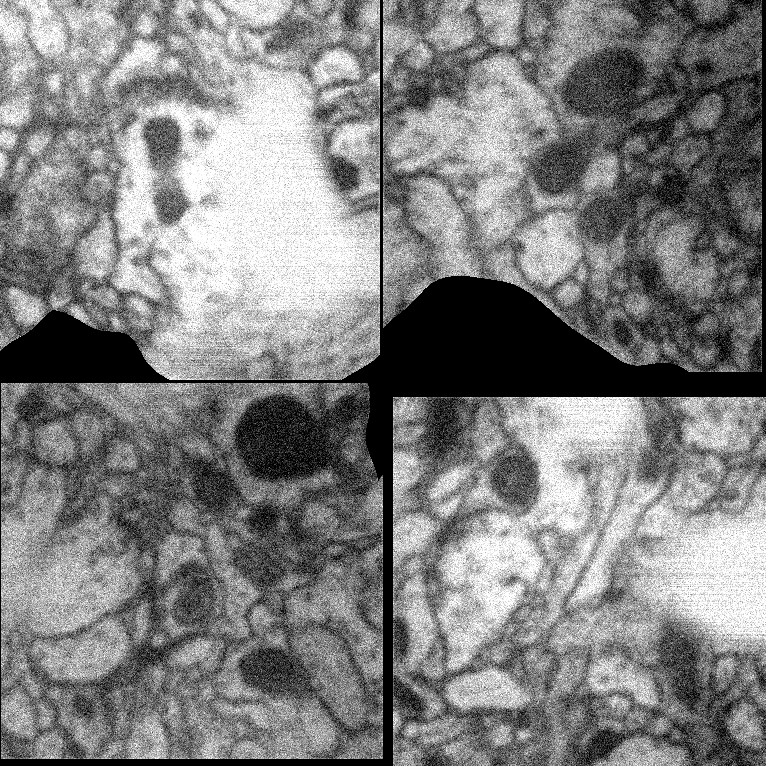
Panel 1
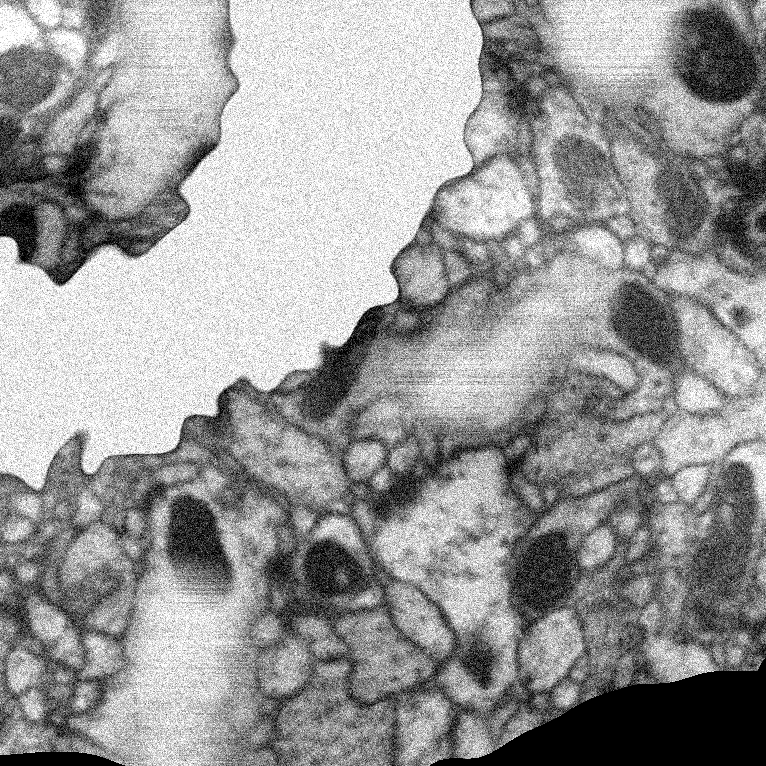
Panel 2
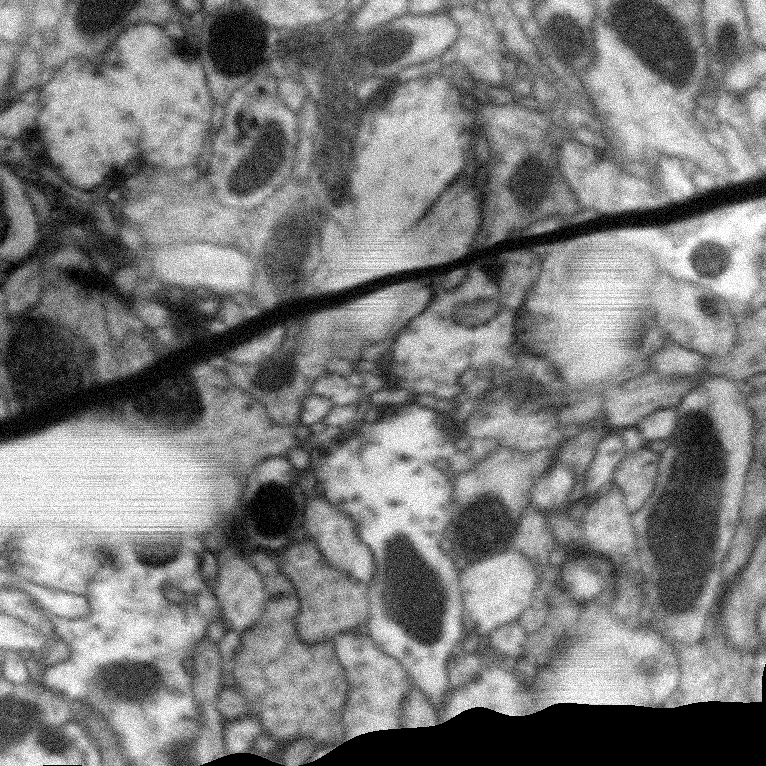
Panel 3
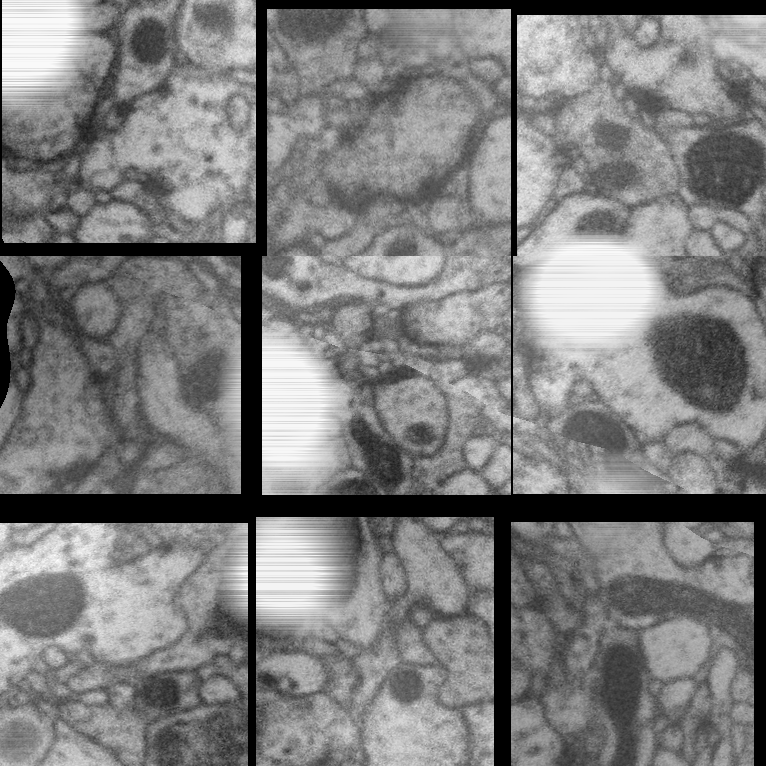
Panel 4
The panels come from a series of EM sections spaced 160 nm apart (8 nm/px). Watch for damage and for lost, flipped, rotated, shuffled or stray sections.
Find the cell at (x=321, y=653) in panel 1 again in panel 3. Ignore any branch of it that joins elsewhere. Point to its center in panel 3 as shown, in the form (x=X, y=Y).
(x=694, y=316)

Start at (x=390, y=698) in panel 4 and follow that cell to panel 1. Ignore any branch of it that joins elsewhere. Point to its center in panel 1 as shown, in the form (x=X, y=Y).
(x=329, y=349)

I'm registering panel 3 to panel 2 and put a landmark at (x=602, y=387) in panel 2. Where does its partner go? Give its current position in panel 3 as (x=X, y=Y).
(x=547, y=358)

